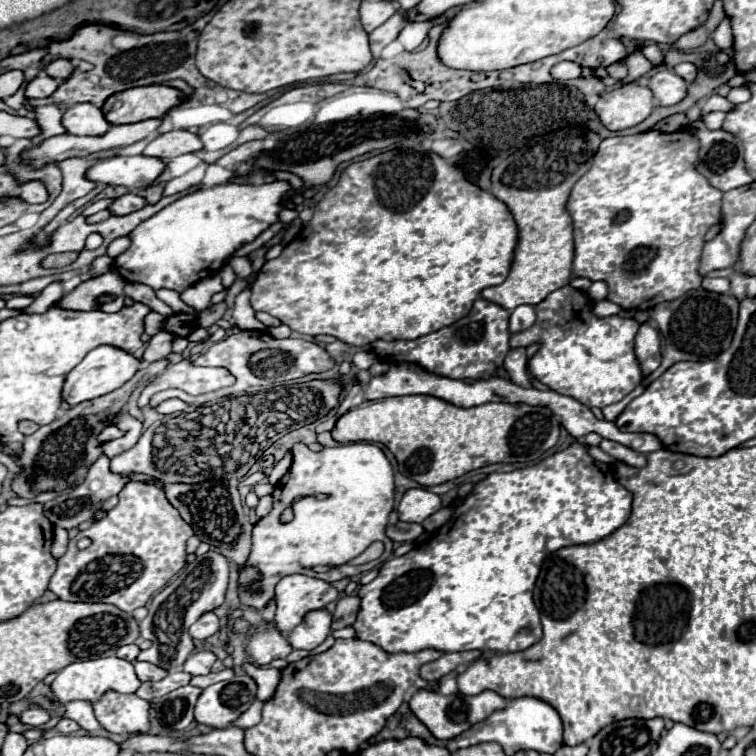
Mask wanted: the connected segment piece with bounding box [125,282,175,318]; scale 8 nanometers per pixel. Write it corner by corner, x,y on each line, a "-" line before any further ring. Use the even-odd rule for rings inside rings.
129,282
129,284
125,286
125,294
127,294
131,300
135,300
135,302
143,302
143,304
151,306
155,312
163,314
165,318
169,318
169,316
175,314
165,302
161,302
161,300
155,296
155,292
153,292
149,286
143,286
143,284
131,284
131,282

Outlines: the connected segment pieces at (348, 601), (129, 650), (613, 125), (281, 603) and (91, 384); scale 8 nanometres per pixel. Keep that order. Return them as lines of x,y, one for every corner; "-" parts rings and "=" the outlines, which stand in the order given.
351,594
351,596
341,596
337,600
337,608
333,612
333,628
343,628
343,626
349,626
355,622
357,618
357,612
359,612
359,606
361,606
361,598
=
127,644
127,646
119,646
117,648
117,656
119,658
125,658
125,660
129,660
129,662
135,662
137,660
137,656
139,656
139,646
137,644
=
629,82
601,94
595,112
609,130
625,130
641,124
653,110
653,94
647,86
=
305,574
283,576
275,586
275,624
287,634
299,622
303,622
303,614
307,614
307,610
317,610
319,606
327,606
337,598
339,592
325,580
=
103,344
103,346
97,346
95,350
91,350
69,374
67,374
67,380
65,380
65,386
63,386
63,398
75,406
79,402
85,402
85,400
93,400
97,396
103,396
107,392
113,392
117,390
119,386
123,386
127,380
133,378
133,374
139,370
139,364
141,360
137,360
133,354
129,354
127,350
121,350
117,346
111,346
111,344

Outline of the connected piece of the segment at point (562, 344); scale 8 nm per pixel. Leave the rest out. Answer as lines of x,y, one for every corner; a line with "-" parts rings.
571,286
551,292
535,306
535,312
535,324
511,336
511,348
517,348
517,342
539,344
539,350
527,360
527,370
535,380
559,394
583,402
585,406
599,408
619,402
643,380
633,348
633,340
639,330
639,322
635,318
597,318
589,296

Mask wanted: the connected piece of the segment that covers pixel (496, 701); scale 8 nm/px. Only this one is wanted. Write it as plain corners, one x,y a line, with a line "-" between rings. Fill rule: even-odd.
417,690
411,696
409,706
411,706
413,714
431,730
431,734
435,734
437,740
451,740
451,738
459,736
461,732
465,732
467,728
471,728
473,724
487,718
489,714
493,714
495,710
503,710
507,706
507,700
493,690
485,690
475,696
467,696
467,694
443,696
433,690

